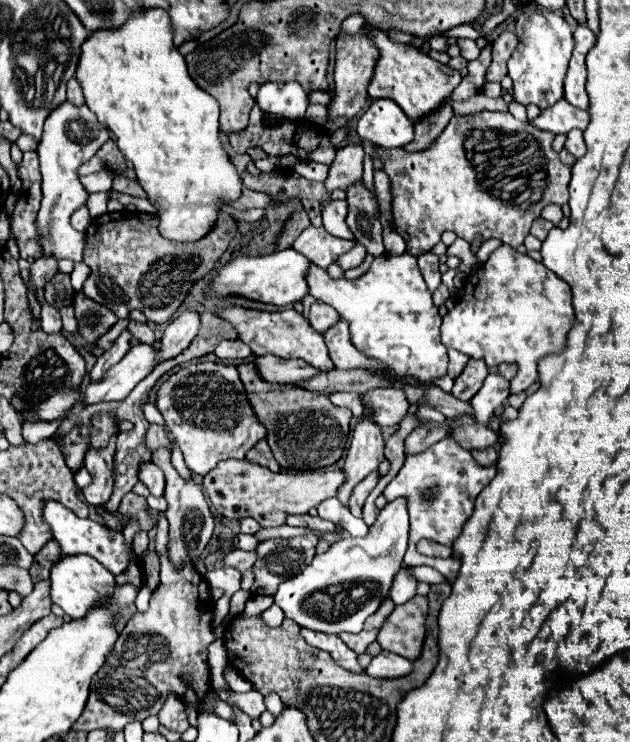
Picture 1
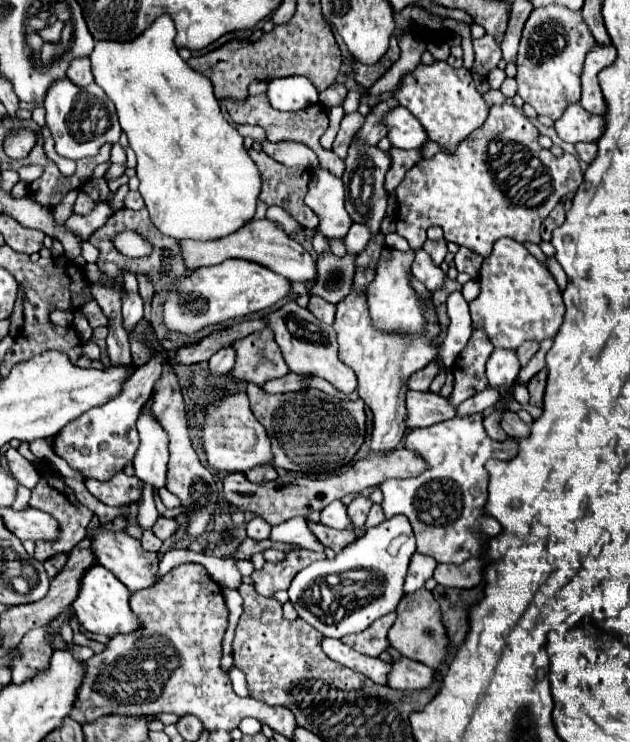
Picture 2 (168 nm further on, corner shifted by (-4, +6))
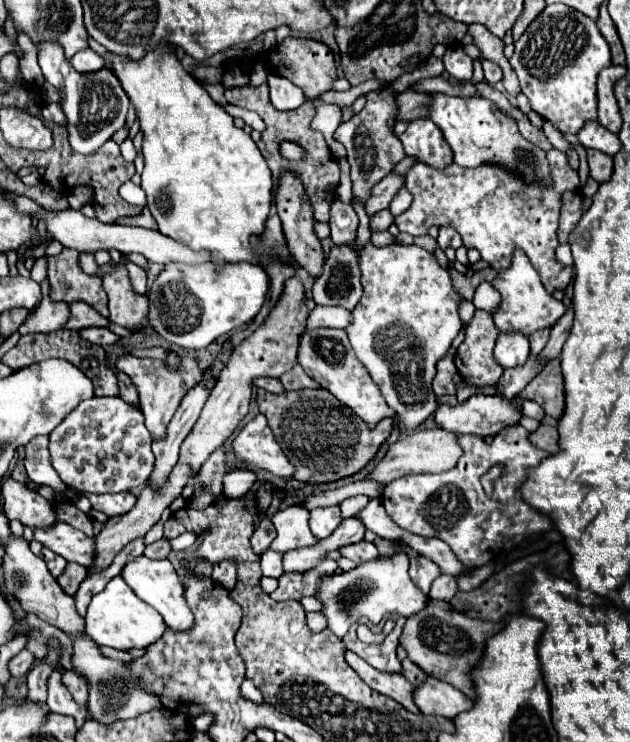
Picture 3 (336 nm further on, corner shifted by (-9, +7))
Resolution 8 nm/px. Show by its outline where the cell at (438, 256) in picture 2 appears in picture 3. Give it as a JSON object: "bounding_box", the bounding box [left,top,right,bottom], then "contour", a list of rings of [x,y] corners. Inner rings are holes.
{"bounding_box":[438,227,462,249],"contour":[[[440,227],[438,245],[440,245],[442,249],[446,249],[446,247],[454,247],[454,249],[458,249],[458,247],[462,245],[462,239],[460,239],[458,233],[454,233],[452,227]]]}

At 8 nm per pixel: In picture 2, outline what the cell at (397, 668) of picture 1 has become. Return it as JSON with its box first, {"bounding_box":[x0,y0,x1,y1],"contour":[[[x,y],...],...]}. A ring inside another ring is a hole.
{"bounding_box":[387,658,433,690],"contour":[[[399,658],[391,664],[391,672],[387,678],[387,684],[391,688],[399,690],[411,690],[411,688],[427,688],[433,682],[433,670],[417,660]]]}

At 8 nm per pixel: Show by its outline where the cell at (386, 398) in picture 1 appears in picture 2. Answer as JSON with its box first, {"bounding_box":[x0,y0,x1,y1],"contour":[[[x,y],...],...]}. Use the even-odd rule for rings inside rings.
{"bounding_box":[405,390,455,428],"contour":[[[407,390],[405,408],[407,408],[405,424],[409,428],[415,428],[415,426],[425,428],[425,426],[445,422],[455,416],[455,408],[447,404],[447,398],[441,398],[433,392]]]}

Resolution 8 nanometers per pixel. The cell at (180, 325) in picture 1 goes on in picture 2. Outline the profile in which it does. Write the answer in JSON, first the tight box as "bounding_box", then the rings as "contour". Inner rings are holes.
{"bounding_box":[55,350,169,480],"contour":[[[163,350],[161,354],[155,354],[153,358],[149,358],[149,362],[145,362],[133,372],[133,376],[129,378],[129,382],[125,384],[123,392],[117,398],[111,398],[103,406],[89,408],[85,414],[81,414],[81,418],[75,418],[73,422],[69,422],[57,434],[55,454],[65,458],[69,466],[81,470],[85,478],[97,478],[97,480],[109,480],[113,474],[123,470],[125,464],[133,462],[135,450],[139,446],[135,422],[141,408],[153,394],[153,386],[157,378],[161,376],[161,362],[167,362],[167,360],[169,360],[167,350]]]}

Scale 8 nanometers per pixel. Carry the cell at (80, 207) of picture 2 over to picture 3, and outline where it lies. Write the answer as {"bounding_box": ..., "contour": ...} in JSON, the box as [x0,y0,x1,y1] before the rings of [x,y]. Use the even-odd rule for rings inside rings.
{"bounding_box":[68,185,92,209],"contour":[[[84,185],[74,187],[70,191],[70,195],[68,195],[68,201],[70,201],[70,207],[82,209],[86,203],[92,203],[92,189],[90,187],[84,187]]]}

